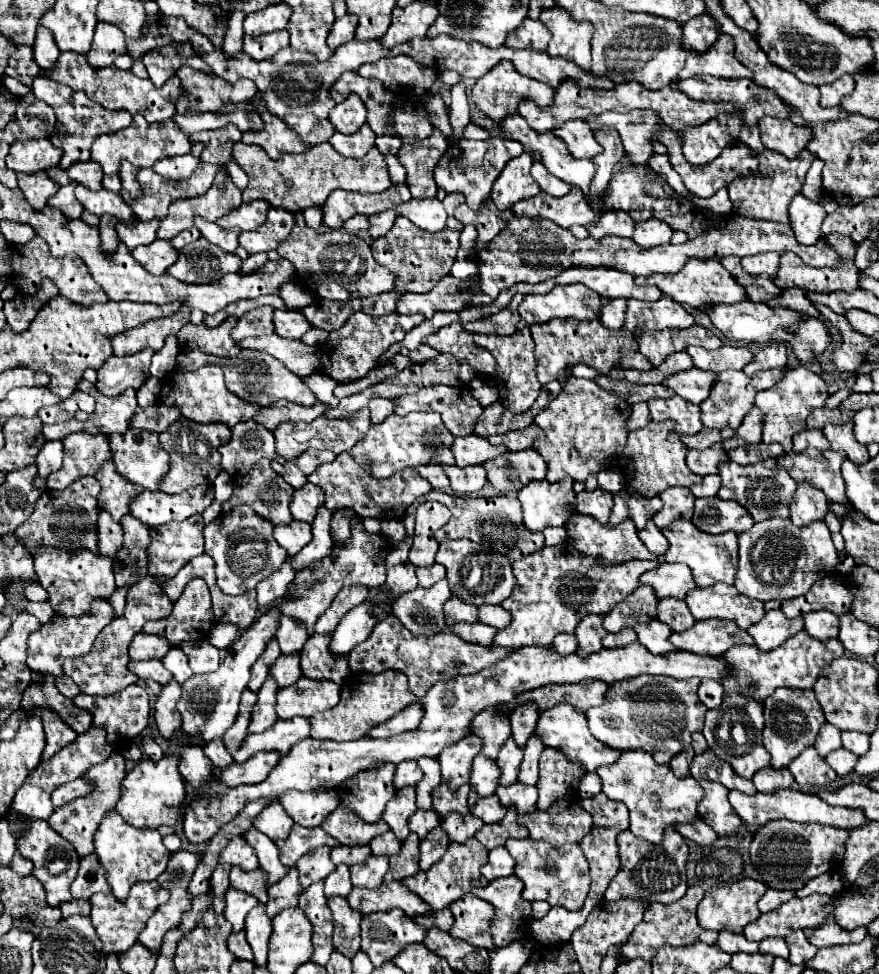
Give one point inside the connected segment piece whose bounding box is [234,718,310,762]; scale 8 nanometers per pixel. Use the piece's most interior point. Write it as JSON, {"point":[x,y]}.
{"point":[284,734]}

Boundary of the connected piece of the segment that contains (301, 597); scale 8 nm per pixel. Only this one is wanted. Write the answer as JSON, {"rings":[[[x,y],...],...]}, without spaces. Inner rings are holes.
{"rings":[[[360,520],[354,522],[354,530],[352,530],[352,538],[350,542],[344,544],[344,548],[338,552],[336,560],[328,558],[322,560],[314,570],[302,570],[296,574],[294,578],[294,598],[296,600],[288,600],[286,604],[280,606],[282,614],[294,618],[296,622],[304,624],[308,634],[314,634],[314,624],[318,620],[318,616],[332,604],[334,596],[340,592],[340,588],[344,586],[354,586],[354,584],[362,584],[362,586],[380,586],[386,580],[386,568],[384,568],[384,558],[386,554],[392,550],[392,544],[388,542],[388,538],[384,538],[382,534],[374,536],[374,534],[366,534],[364,526]]]}

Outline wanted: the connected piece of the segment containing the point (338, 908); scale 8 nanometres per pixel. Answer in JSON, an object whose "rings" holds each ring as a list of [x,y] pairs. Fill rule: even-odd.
{"rings":[[[328,898],[334,922],[334,948],[348,958],[360,950],[360,920],[362,916],[348,906],[346,898]]]}

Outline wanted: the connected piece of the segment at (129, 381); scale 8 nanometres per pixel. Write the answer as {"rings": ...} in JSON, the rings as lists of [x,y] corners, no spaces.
{"rings":[[[140,350],[132,356],[110,356],[104,366],[98,370],[98,382],[96,388],[108,396],[114,398],[122,394],[126,388],[140,388],[150,378],[150,358],[152,350]]]}

